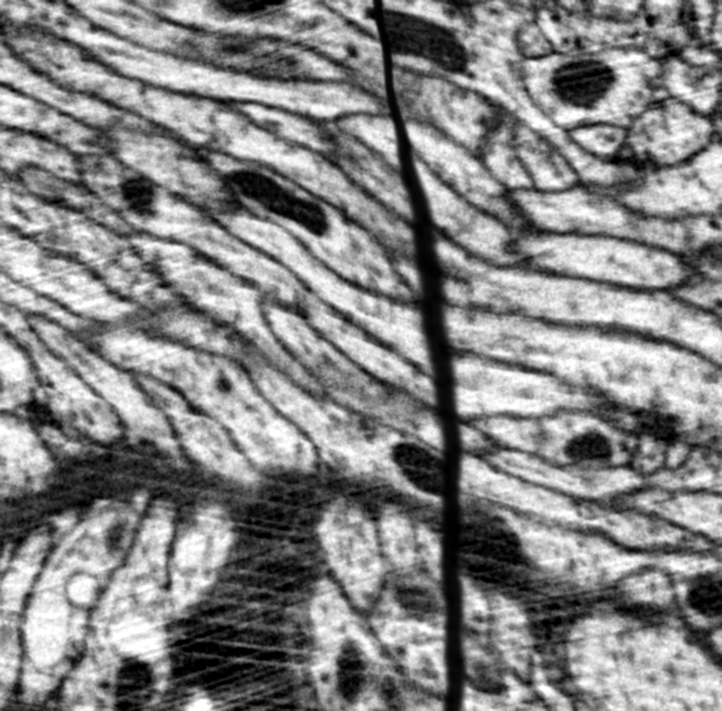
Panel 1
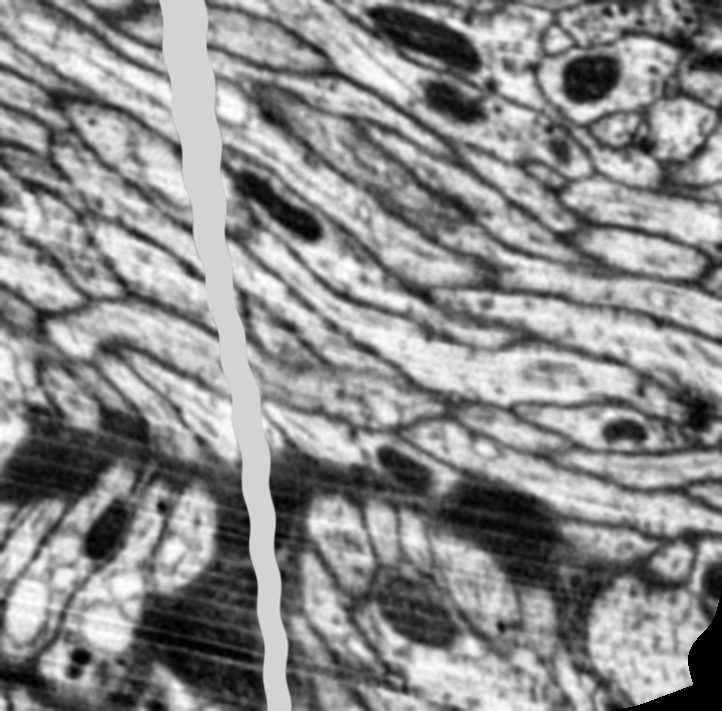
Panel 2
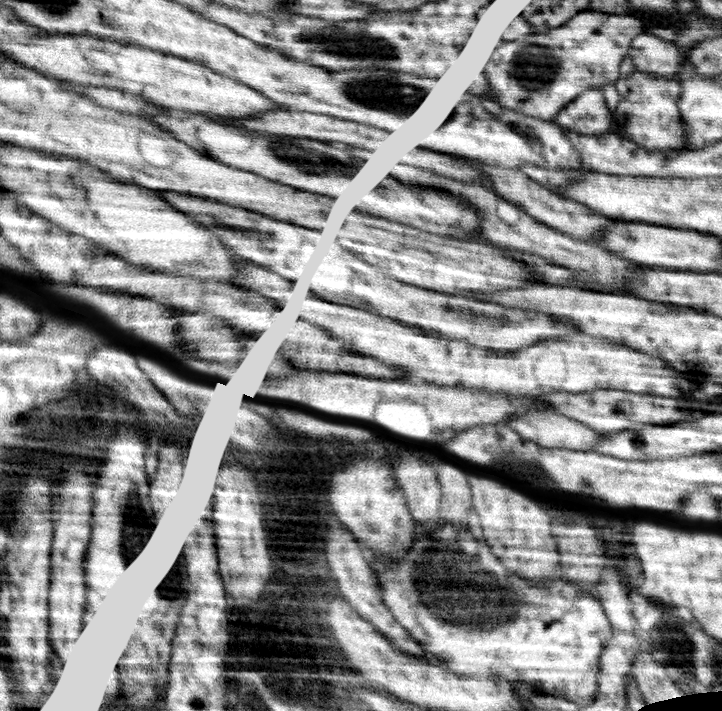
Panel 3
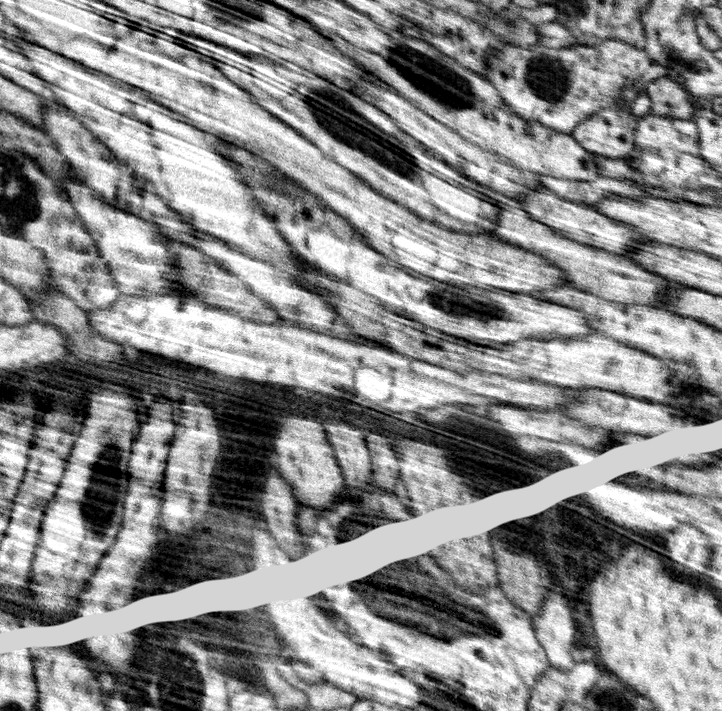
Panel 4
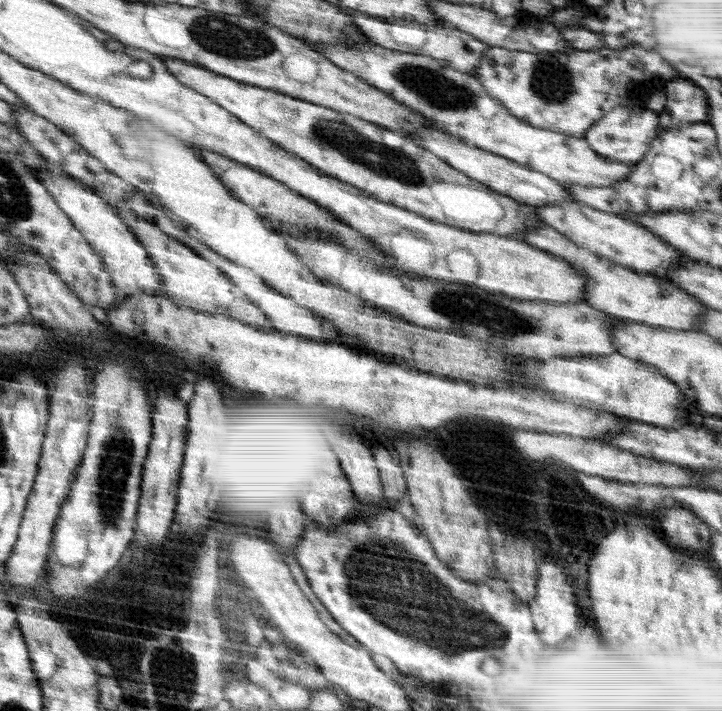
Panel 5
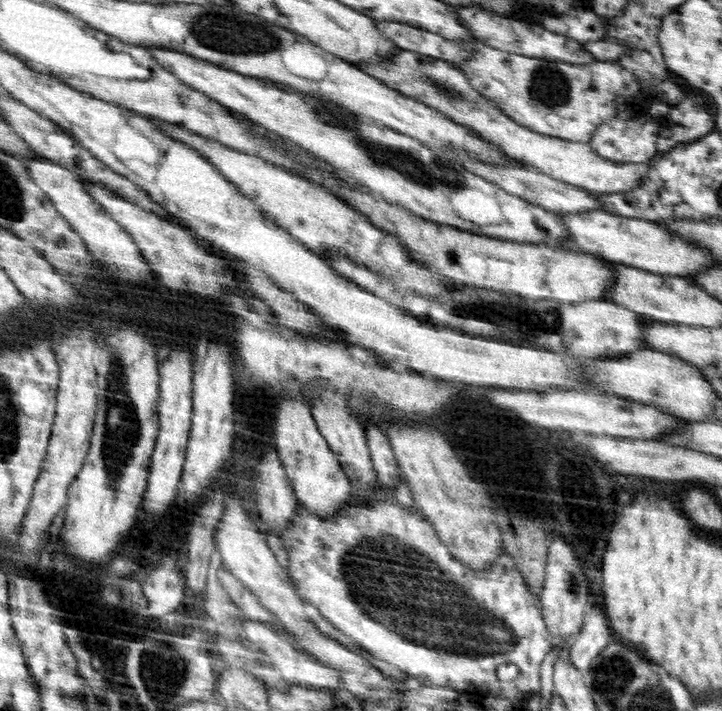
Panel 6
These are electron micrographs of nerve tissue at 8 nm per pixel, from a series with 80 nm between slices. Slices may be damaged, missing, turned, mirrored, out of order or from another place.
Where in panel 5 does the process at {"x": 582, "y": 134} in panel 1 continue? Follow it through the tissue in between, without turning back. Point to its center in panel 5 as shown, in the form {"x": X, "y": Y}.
{"x": 624, "y": 135}

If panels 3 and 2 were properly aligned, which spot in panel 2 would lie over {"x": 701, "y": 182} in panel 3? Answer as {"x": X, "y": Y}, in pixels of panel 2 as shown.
{"x": 712, "y": 207}

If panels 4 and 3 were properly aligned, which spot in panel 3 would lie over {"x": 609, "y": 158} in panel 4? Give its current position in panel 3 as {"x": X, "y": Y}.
{"x": 597, "y": 139}

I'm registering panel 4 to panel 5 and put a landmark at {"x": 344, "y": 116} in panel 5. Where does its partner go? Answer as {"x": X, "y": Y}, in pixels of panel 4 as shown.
{"x": 340, "y": 92}

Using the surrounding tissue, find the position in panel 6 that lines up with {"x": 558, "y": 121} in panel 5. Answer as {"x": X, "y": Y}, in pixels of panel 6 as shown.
{"x": 562, "y": 126}

